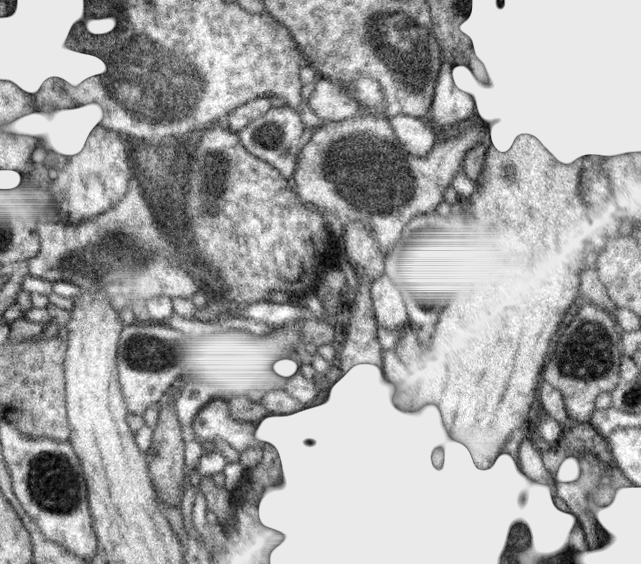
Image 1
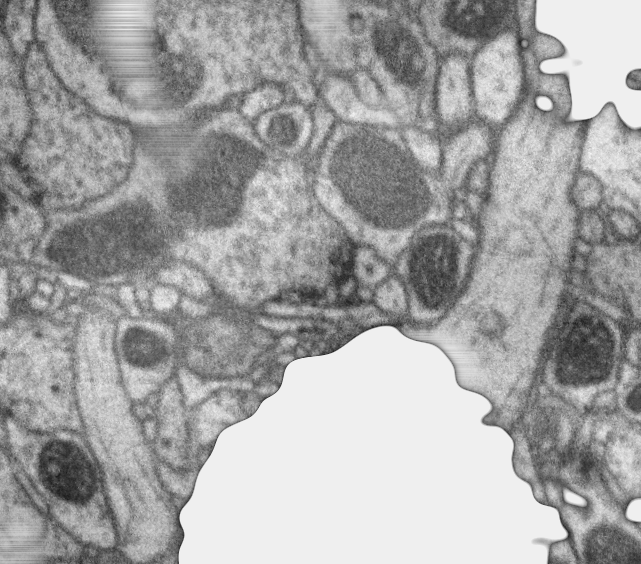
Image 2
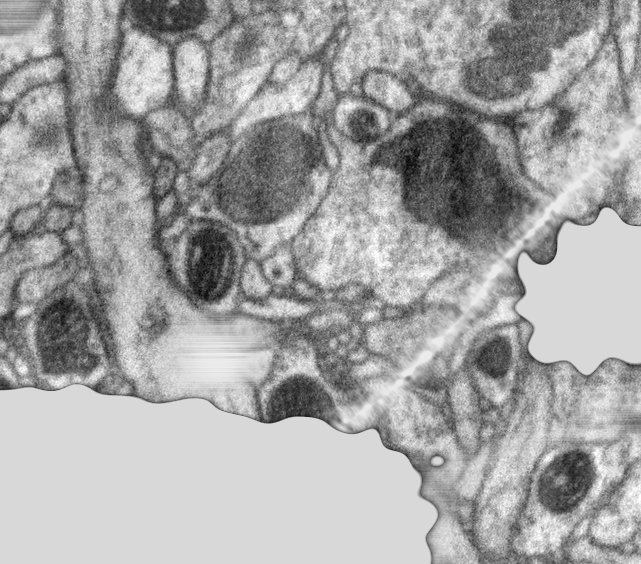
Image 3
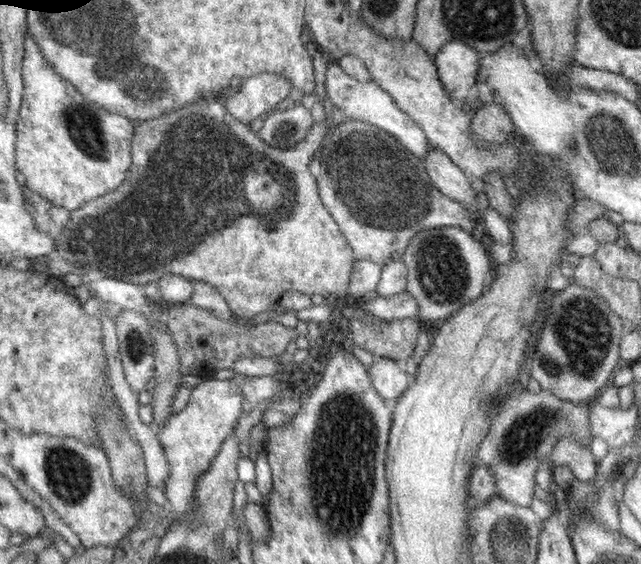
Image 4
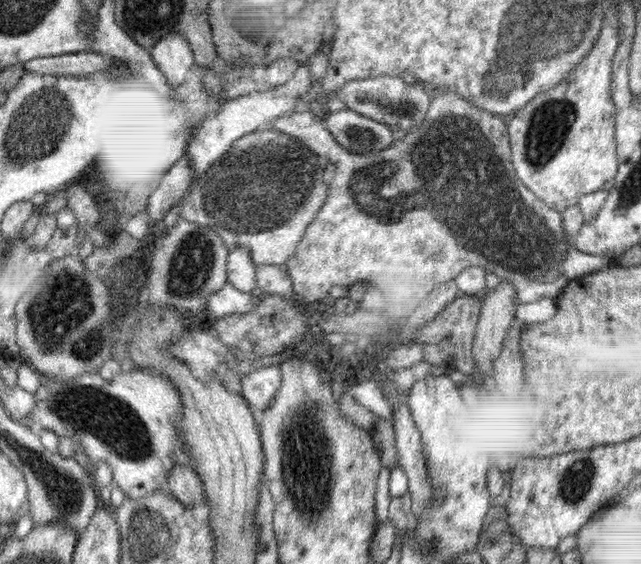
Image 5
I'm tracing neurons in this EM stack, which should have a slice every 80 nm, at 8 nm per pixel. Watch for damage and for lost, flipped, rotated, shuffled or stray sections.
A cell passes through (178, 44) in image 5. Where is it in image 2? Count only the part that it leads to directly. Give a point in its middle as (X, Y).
(454, 101)

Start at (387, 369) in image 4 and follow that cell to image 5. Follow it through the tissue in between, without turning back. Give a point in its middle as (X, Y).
(257, 388)

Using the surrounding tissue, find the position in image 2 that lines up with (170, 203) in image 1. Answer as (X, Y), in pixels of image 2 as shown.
(180, 193)

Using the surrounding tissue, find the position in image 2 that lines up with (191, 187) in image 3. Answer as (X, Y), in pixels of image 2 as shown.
(456, 194)

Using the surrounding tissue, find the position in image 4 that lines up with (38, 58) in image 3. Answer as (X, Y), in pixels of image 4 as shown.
(611, 71)

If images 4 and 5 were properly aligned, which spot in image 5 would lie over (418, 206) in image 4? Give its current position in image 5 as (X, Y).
(213, 207)

